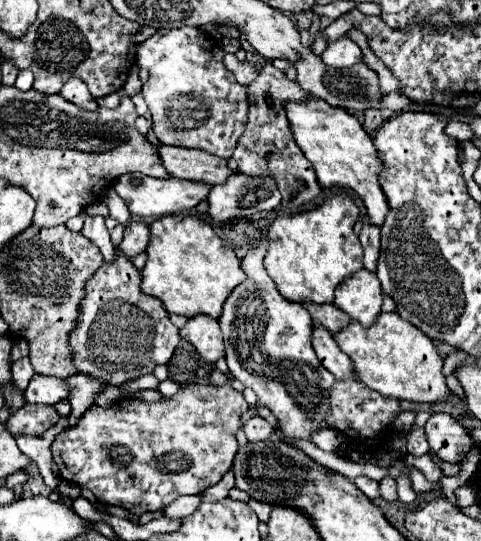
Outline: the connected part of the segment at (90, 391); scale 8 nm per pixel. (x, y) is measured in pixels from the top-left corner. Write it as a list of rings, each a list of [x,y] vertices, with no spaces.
[[[76,374],[72,378],[66,380],[70,384],[72,396],[70,396],[70,418],[68,418],[68,426],[66,428],[74,428],[78,424],[80,414],[84,414],[96,400],[96,396],[108,386],[106,382],[100,382],[88,374]]]

